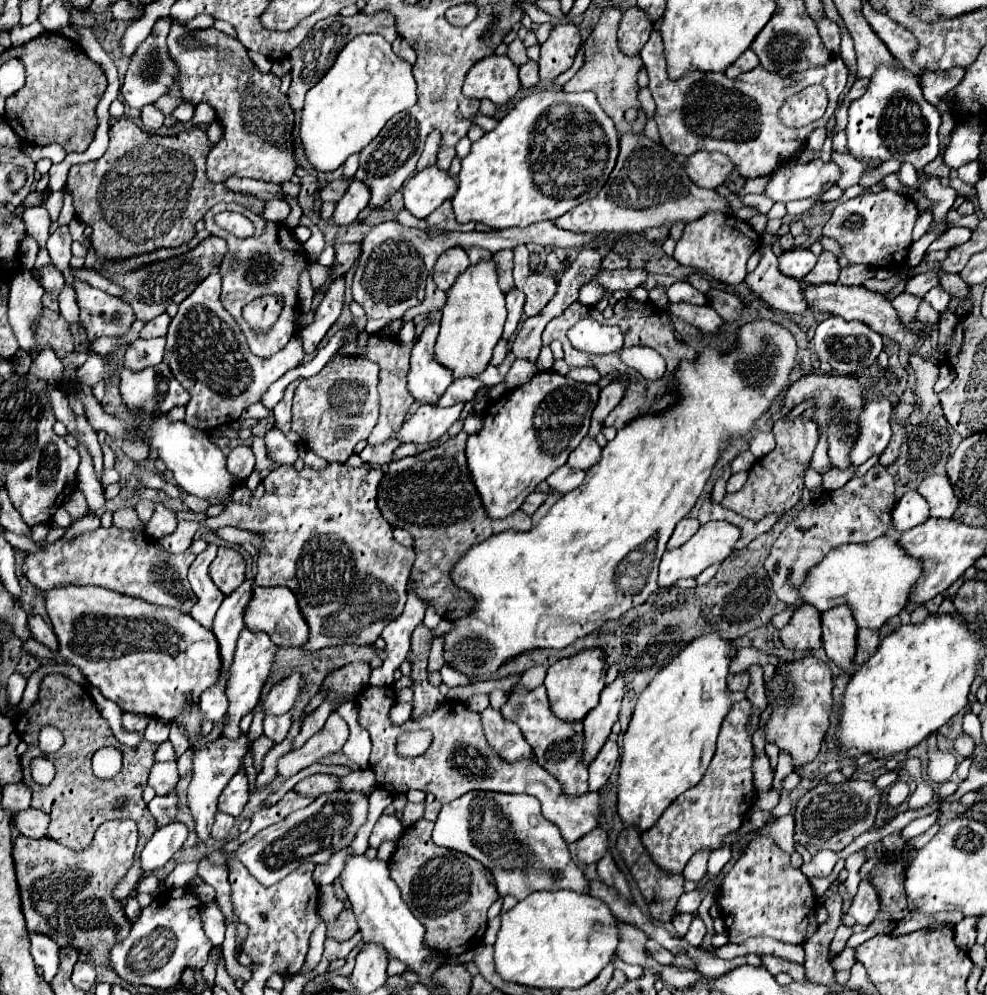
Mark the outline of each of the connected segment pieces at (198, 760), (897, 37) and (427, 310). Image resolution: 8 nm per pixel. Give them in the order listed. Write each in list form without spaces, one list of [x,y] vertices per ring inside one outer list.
[[[194,706],[194,712],[188,712],[186,716],[182,716],[182,720],[176,720],[178,724],[182,724],[186,728],[186,736],[192,738],[192,746],[198,748],[196,756],[194,756],[194,764],[192,764],[192,782],[190,782],[190,788],[188,788],[188,806],[190,806],[190,812],[196,820],[196,832],[200,836],[200,842],[208,840],[210,838],[210,828],[214,824],[214,816],[216,816],[216,804],[218,804],[218,796],[220,792],[226,788],[226,784],[232,780],[232,776],[238,772],[240,768],[240,760],[242,756],[246,754],[248,746],[250,746],[250,740],[246,734],[240,734],[236,740],[230,740],[226,737],[221,737],[217,741],[204,742],[202,734],[200,734],[200,716],[198,716],[198,706]]]
[[[868,2],[862,8],[868,24],[872,26],[872,30],[882,38],[882,42],[888,46],[888,50],[894,54],[894,58],[908,70],[912,70],[914,74],[920,74],[922,68],[914,68],[914,62],[910,58],[910,54],[914,52],[916,40],[912,36],[910,30],[906,30],[904,26],[896,24],[894,20],[890,20],[888,16],[884,16],[882,12],[876,12]]]
[[[433,271],[430,272],[428,278],[426,280],[426,294],[423,302],[418,306],[412,308],[412,310],[408,310],[406,314],[404,314],[404,322],[408,322],[408,320],[412,320],[414,316],[419,314],[430,314],[435,311],[440,311],[445,302],[446,302],[446,292],[437,288],[432,278]]]

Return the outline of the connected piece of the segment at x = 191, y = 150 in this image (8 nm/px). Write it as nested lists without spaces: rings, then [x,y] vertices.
[[[120,118],[110,126],[110,146],[102,158],[86,164],[76,164],[68,172],[66,186],[74,196],[74,210],[82,222],[92,226],[92,246],[100,258],[126,258],[142,252],[150,252],[162,246],[180,246],[188,242],[196,232],[194,224],[218,202],[238,202],[252,212],[262,214],[264,202],[244,194],[230,192],[224,184],[210,182],[206,176],[206,156],[210,152],[206,132],[190,128],[178,136],[156,136],[142,132],[132,120]]]

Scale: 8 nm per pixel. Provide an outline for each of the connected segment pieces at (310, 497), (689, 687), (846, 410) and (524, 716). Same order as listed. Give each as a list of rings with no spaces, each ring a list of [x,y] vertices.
[[[330,464],[326,470],[310,470],[310,468],[302,468],[300,472],[296,472],[292,466],[278,466],[276,470],[272,470],[262,482],[266,488],[266,494],[262,498],[254,498],[248,504],[236,504],[230,502],[230,506],[214,518],[206,518],[202,524],[216,530],[222,526],[236,526],[236,528],[244,528],[244,530],[254,530],[254,532],[262,532],[264,534],[264,546],[260,548],[260,556],[258,556],[258,574],[254,578],[254,584],[258,586],[288,586],[300,602],[302,614],[306,616],[306,622],[310,624],[310,640],[306,642],[306,650],[320,650],[326,646],[342,646],[342,644],[370,644],[372,640],[376,640],[382,632],[382,628],[396,620],[398,616],[402,616],[404,612],[404,604],[406,604],[406,582],[410,578],[410,566],[414,562],[414,550],[412,548],[404,548],[400,544],[394,542],[392,538],[392,526],[386,522],[386,518],[382,516],[382,512],[376,506],[376,494],[378,494],[378,484],[382,480],[382,470],[366,470],[366,468],[348,468],[344,464]]]
[[[708,632],[690,642],[666,668],[662,668],[654,676],[648,688],[640,694],[630,726],[624,734],[624,750],[618,770],[618,814],[624,826],[638,826],[640,832],[648,830],[668,804],[672,804],[682,792],[698,784],[698,780],[704,776],[714,756],[722,722],[732,704],[740,700],[738,694],[730,692],[726,686],[732,650],[736,650],[736,644],[732,640],[724,640],[718,632]]]
[[[808,374],[802,376],[798,382],[794,382],[786,396],[784,396],[784,407],[792,409],[804,400],[814,400],[814,412],[812,420],[818,424],[818,432],[828,436],[828,456],[832,466],[844,470],[850,462],[850,448],[854,446],[858,438],[858,418],[864,410],[864,392],[862,384],[854,376],[840,376],[840,374]]]
[[[538,686],[534,690],[512,690],[510,698],[530,698],[526,704],[518,704],[522,706],[520,712],[516,712],[516,708],[510,708],[508,704],[504,704],[500,708],[502,716],[510,722],[516,722],[522,730],[522,736],[526,738],[526,742],[532,746],[534,754],[538,756],[538,764],[548,770],[552,776],[556,776],[564,788],[566,794],[574,796],[574,794],[584,794],[588,792],[588,770],[584,764],[584,730],[582,730],[582,722],[566,722],[560,720],[558,716],[554,716],[550,704],[548,704],[548,696],[546,696],[546,688]]]

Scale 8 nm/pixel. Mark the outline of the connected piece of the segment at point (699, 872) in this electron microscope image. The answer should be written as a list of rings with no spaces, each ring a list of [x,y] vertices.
[[[702,850],[702,852],[696,852],[690,862],[686,864],[684,868],[684,878],[686,880],[700,880],[704,874],[706,874],[706,862],[708,862],[708,856],[710,856],[712,850]]]

